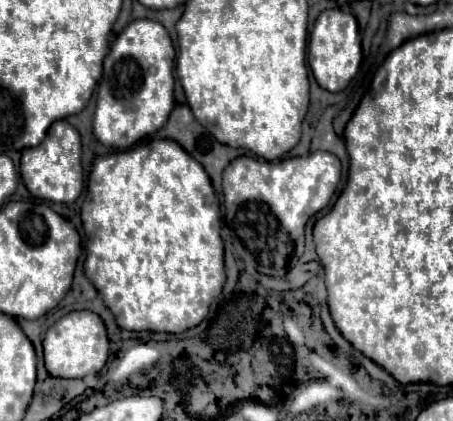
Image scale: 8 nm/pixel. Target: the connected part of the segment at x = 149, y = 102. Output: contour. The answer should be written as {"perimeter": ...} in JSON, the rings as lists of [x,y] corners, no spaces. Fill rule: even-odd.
{"perimeter":[[[135,19],[119,33],[115,43],[111,45],[109,55],[103,61],[103,77],[99,81],[99,91],[97,91],[97,109],[95,109],[95,119],[93,119],[93,133],[103,145],[115,147],[115,149],[129,149],[139,139],[159,131],[165,125],[169,113],[175,106],[174,63],[175,49],[173,49],[171,37],[159,21]]]}

